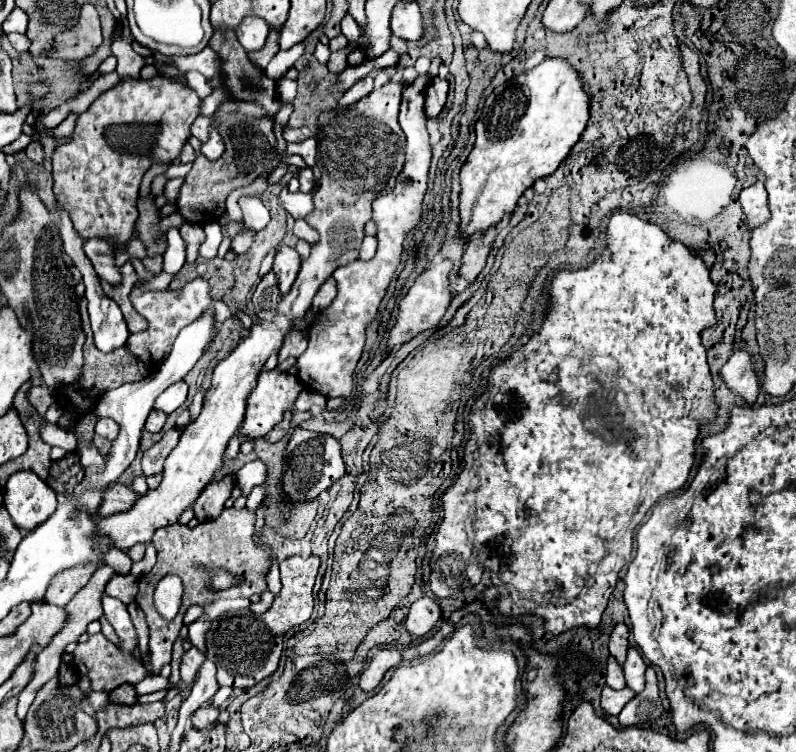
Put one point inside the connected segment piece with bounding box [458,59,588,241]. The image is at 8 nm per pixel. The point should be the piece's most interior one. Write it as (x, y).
(528, 125)

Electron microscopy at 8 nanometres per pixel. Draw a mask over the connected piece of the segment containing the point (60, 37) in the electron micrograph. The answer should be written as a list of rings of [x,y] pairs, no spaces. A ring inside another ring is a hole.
[[[84,5],[76,27],[58,33],[50,49],[42,55],[50,59],[64,59],[64,61],[80,61],[94,53],[94,49],[102,43],[100,21],[94,5]]]

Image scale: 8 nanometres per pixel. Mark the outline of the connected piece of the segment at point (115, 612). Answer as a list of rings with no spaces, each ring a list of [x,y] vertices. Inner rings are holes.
[[[104,595],[102,597],[102,609],[104,609],[104,617],[114,627],[116,635],[122,639],[120,649],[132,653],[134,647],[138,645],[138,639],[136,639],[136,631],[134,631],[134,625],[130,621],[126,605],[122,601],[116,601],[114,597]]]

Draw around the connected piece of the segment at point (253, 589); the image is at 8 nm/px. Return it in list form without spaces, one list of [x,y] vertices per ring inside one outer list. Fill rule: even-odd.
[[[234,507],[224,509],[222,515],[212,519],[212,521],[198,523],[194,529],[190,529],[188,525],[174,523],[174,525],[168,525],[164,529],[156,531],[154,541],[156,541],[158,561],[150,573],[140,577],[140,591],[136,595],[136,603],[144,611],[146,623],[150,629],[150,659],[152,659],[154,673],[160,673],[160,667],[170,663],[172,645],[174,645],[176,637],[180,635],[182,617],[190,605],[206,605],[206,603],[220,599],[220,597],[222,599],[252,597],[252,595],[260,595],[262,591],[268,589],[264,577],[268,573],[268,567],[272,565],[270,547],[264,543],[262,543],[262,547],[256,547],[252,533],[254,533],[254,513],[248,509],[238,511]],[[212,569],[224,569],[228,573],[234,573],[236,577],[242,577],[242,581],[238,585],[224,589],[224,591],[214,591],[212,585],[208,585]],[[168,573],[178,575],[182,579],[182,585],[184,585],[182,607],[172,621],[166,621],[160,617],[160,613],[154,607],[154,599],[152,599],[158,581]]]

